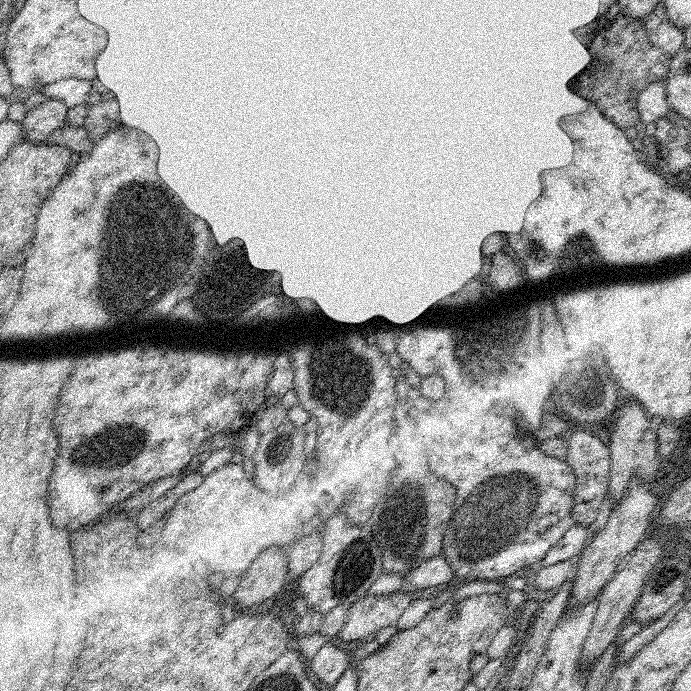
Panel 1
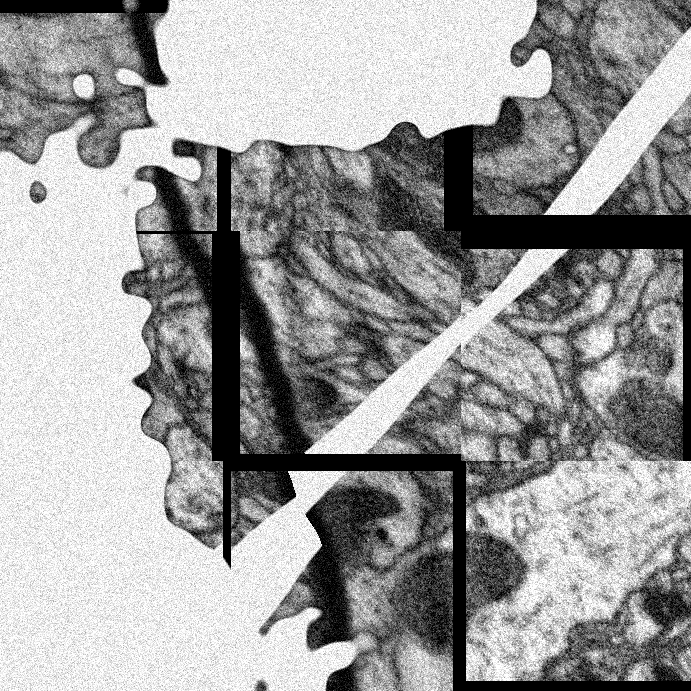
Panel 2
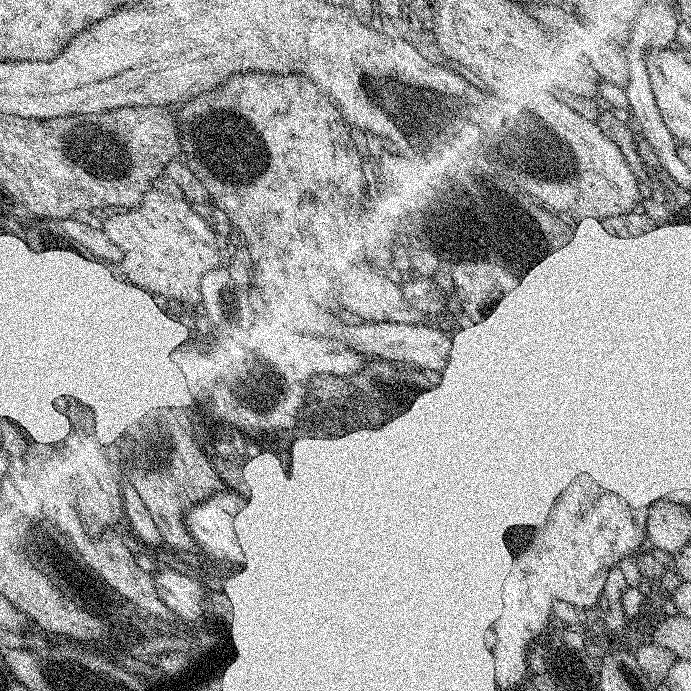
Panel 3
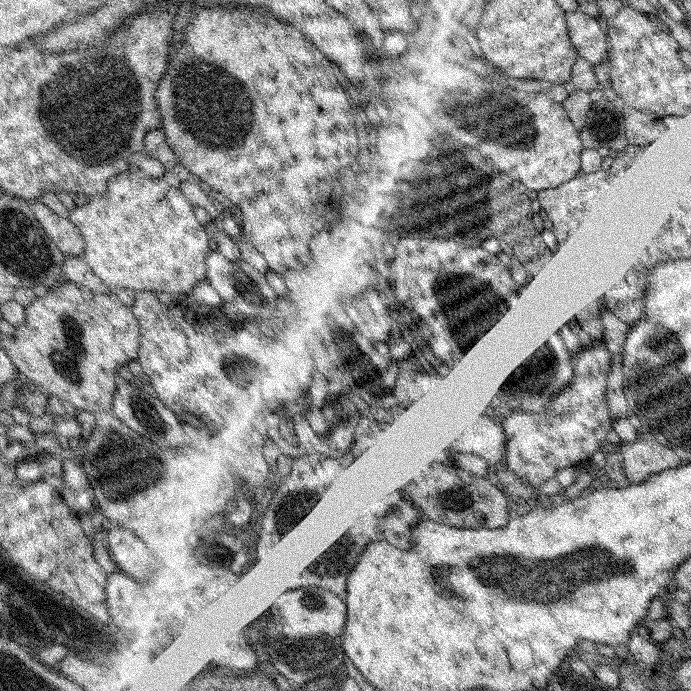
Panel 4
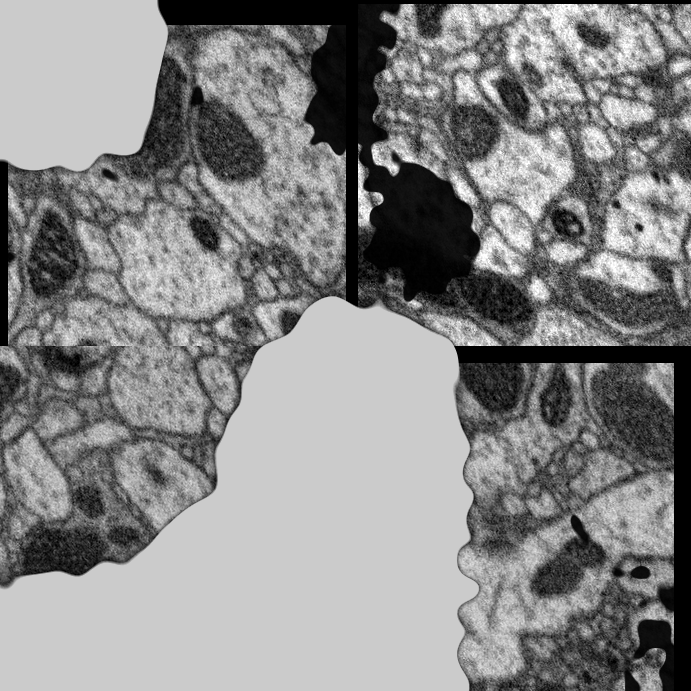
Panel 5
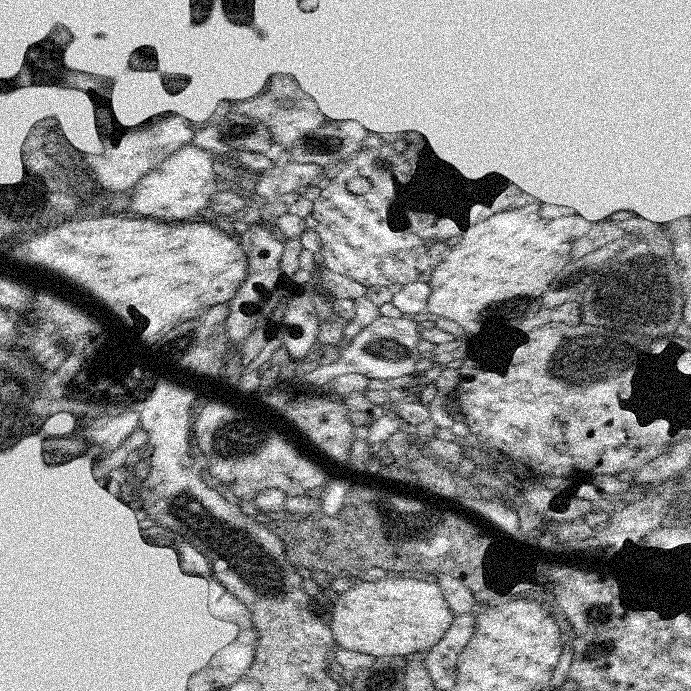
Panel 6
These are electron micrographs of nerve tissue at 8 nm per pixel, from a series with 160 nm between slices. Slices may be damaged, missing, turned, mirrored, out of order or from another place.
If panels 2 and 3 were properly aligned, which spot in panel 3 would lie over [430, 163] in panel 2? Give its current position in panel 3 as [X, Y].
[512, 165]

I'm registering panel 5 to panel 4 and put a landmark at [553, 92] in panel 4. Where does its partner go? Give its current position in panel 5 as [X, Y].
[182, 435]

